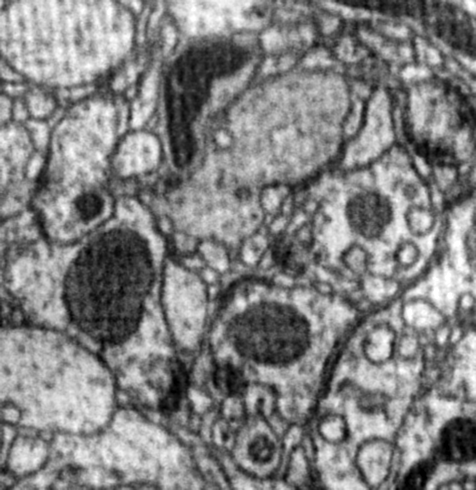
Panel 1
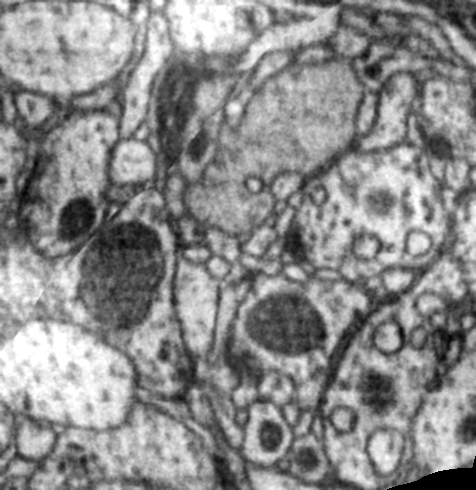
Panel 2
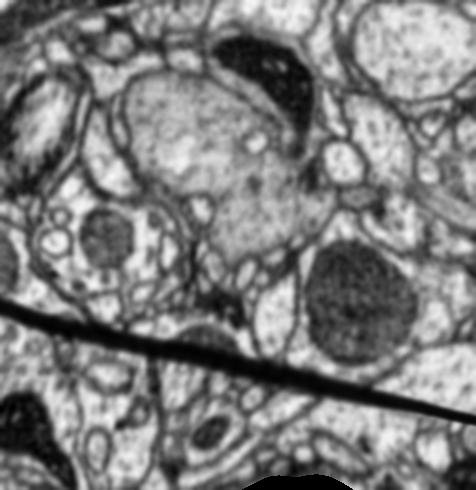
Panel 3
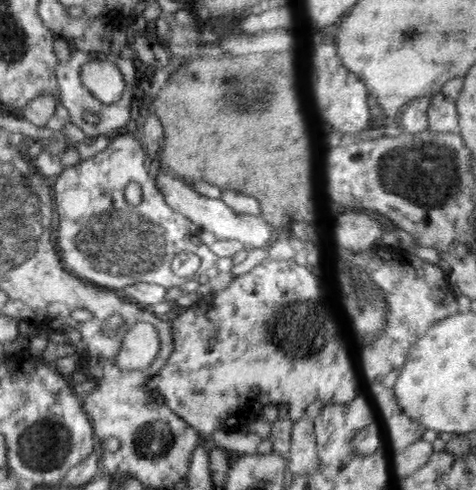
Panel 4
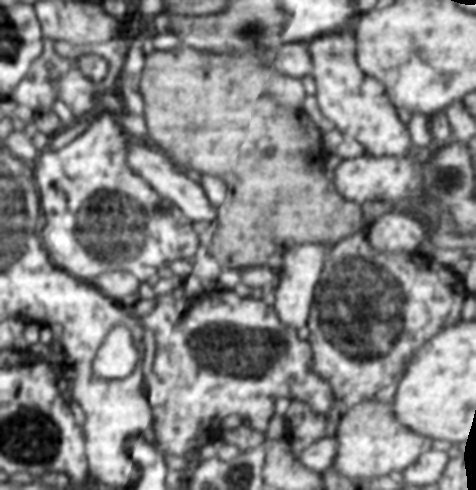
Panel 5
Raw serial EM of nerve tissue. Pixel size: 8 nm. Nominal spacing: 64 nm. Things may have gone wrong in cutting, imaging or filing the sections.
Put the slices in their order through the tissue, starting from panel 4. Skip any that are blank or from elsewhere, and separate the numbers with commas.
4, 5, 3, 1, 2

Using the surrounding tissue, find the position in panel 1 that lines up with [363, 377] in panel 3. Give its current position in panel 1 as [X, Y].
[102, 358]

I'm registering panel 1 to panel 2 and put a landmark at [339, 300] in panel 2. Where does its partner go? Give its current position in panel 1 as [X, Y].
[328, 309]

